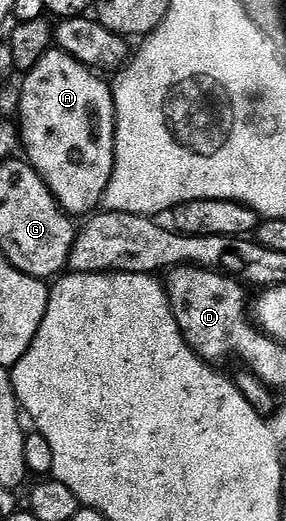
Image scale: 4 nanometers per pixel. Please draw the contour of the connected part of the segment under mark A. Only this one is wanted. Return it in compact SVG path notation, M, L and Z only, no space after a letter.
M53 49L38 61L38 65L34 65L34 69L26 72L22 85L18 134L23 150L28 150L27 162L42 176L56 202L72 217L87 216L103 204L106 185L114 169L116 102L112 100L112 87L99 78L103 79L93 68L84 67L65 51Z

